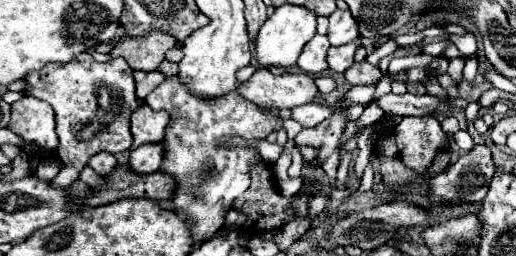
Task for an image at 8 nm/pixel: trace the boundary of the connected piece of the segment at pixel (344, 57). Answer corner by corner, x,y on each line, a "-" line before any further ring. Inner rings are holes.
359,38
349,42
349,44
345,44
345,46
329,48
329,54
327,54
329,68
335,70
335,72
345,72
353,64
353,54
355,54
357,46
359,46

